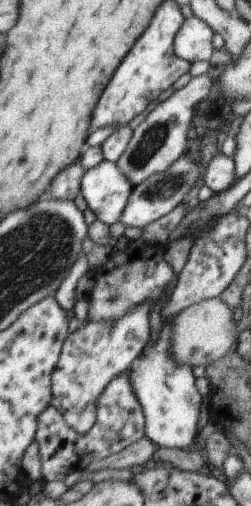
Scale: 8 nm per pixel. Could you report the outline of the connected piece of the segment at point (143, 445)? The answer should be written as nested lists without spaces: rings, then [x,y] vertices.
[[[147,437],[137,439],[131,445],[126,447],[125,451],[117,452],[109,457],[93,460],[83,468],[85,473],[93,473],[102,468],[123,469],[131,465],[147,465],[150,463],[152,455],[158,447],[149,441]]]

